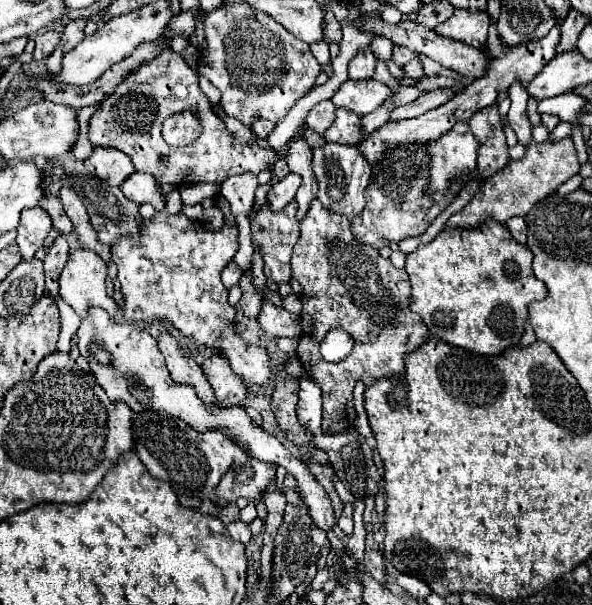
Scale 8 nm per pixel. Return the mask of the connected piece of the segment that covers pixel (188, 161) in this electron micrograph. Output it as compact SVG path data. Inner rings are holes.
M167 47L153 63L145 63L117 85L115 93L101 101L101 109L89 121L89 139L99 147L115 147L127 153L137 171L151 173L159 185L183 183L223 183L237 173L261 173L269 169L279 157L267 147L235 143L231 131L213 113L209 99L197 83L197 71L187 67L179 53ZM177 111L197 111L201 115L201 135L187 147L167 147L161 139L161 123Z

